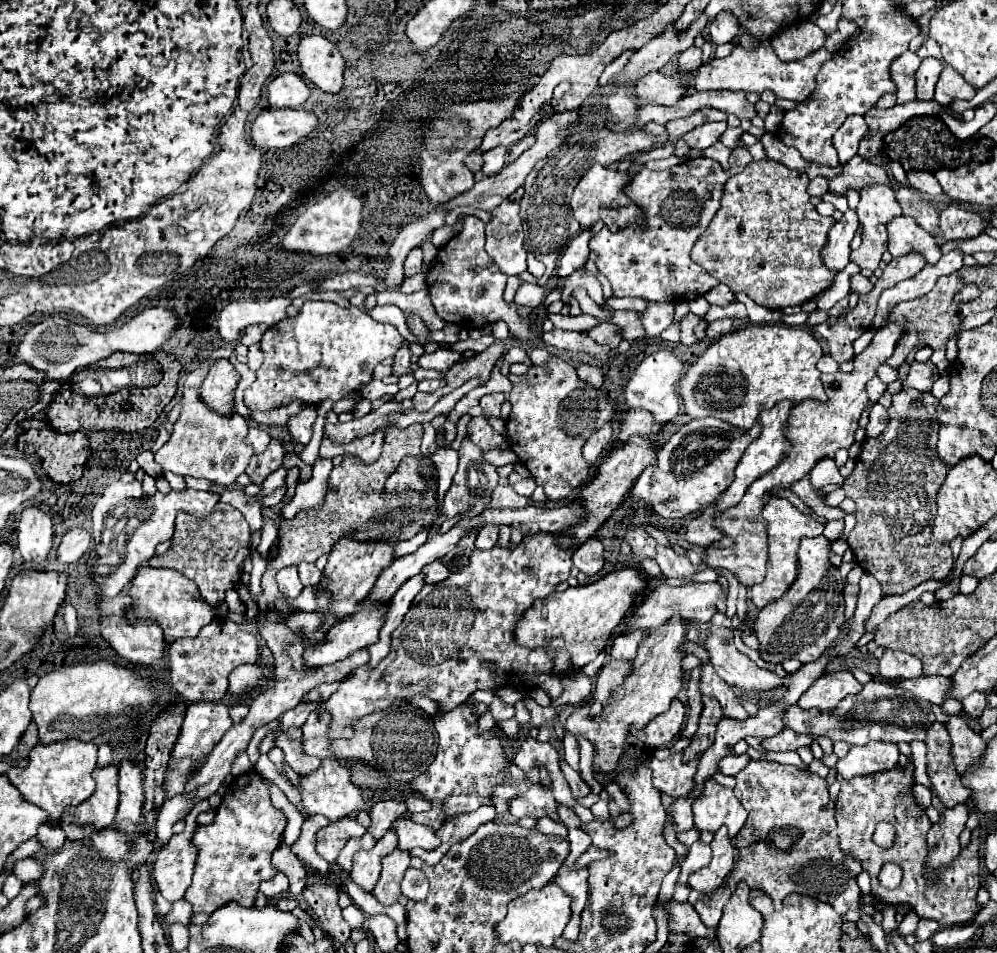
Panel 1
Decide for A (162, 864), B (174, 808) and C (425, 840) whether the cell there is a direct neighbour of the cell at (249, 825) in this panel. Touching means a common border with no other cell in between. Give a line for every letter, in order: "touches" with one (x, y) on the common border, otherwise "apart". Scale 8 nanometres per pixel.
A: touches (195, 861)
B: apart
C: apart

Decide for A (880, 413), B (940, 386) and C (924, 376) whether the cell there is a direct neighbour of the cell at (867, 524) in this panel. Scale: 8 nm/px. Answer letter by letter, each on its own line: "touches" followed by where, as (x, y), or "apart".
A: touches (886, 426)
B: touches (934, 396)
C: touches (917, 389)

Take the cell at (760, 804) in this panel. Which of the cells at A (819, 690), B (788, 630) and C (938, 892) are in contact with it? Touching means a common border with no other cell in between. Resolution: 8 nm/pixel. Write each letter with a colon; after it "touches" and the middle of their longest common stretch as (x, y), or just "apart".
A: apart
B: apart
C: touches (839, 839)

